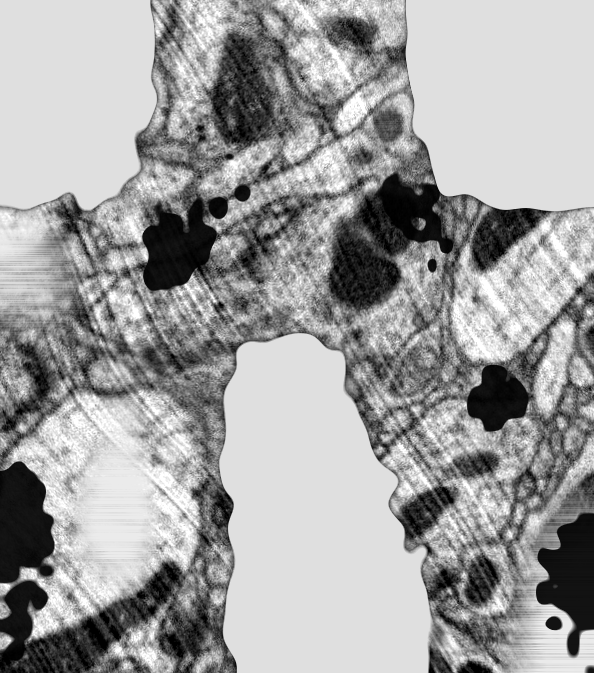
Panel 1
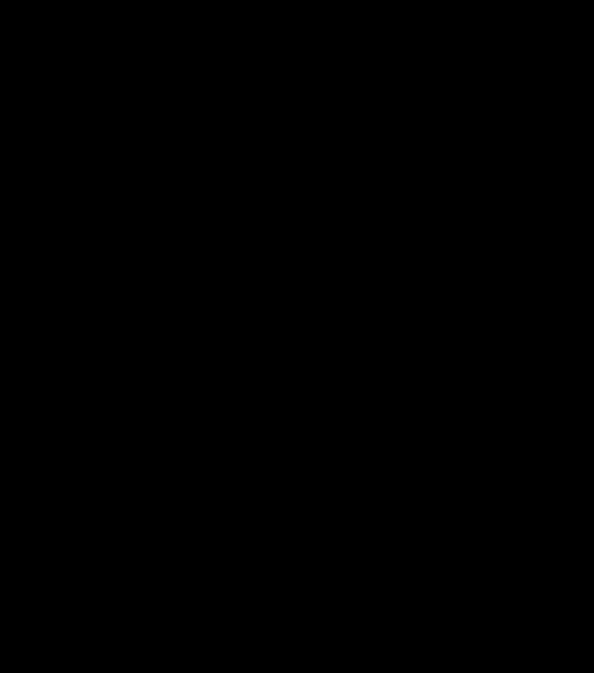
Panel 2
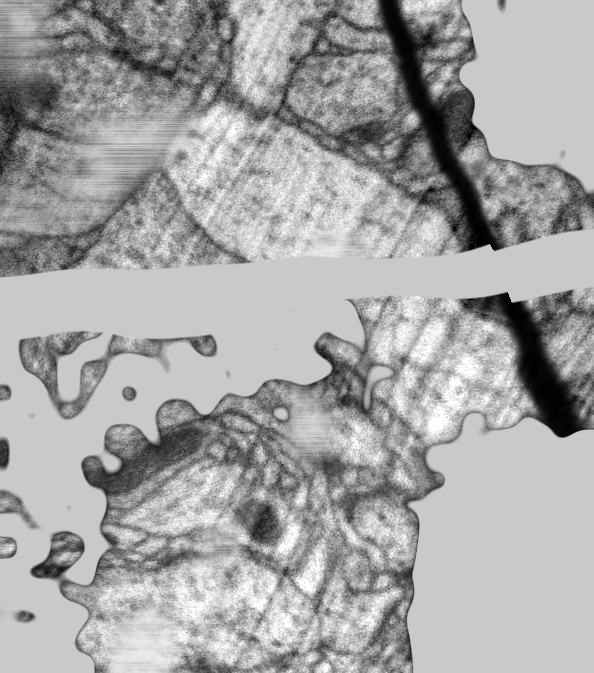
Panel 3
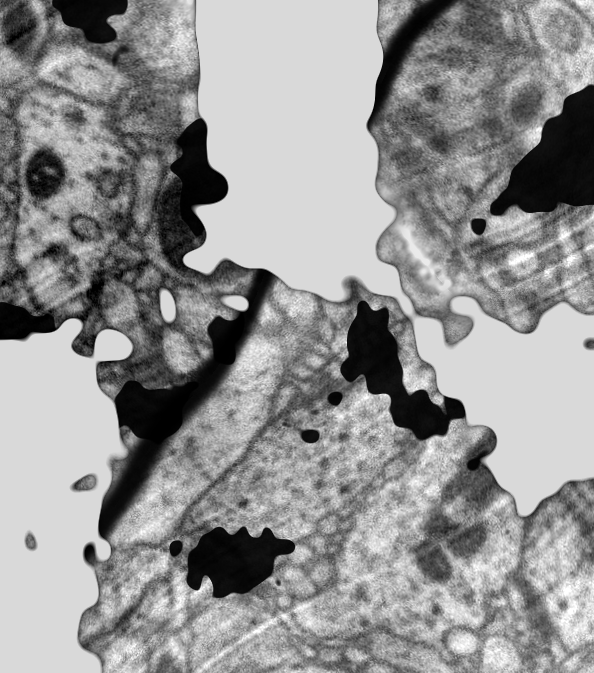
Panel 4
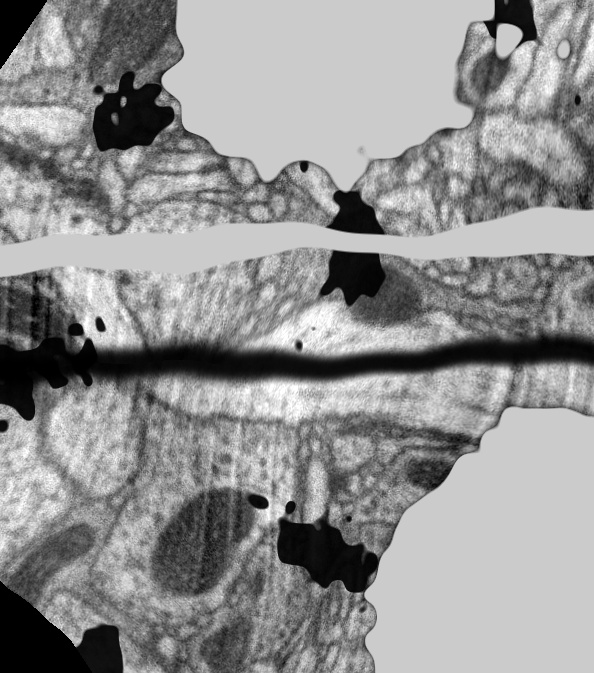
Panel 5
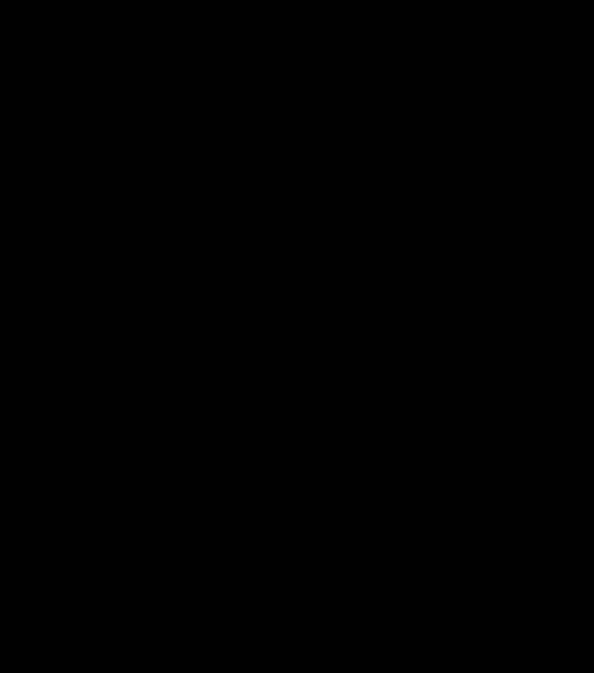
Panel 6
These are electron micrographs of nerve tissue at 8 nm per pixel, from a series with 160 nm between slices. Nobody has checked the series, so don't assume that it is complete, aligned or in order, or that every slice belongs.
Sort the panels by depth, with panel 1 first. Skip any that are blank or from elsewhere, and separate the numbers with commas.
1, 4, 3, 5

